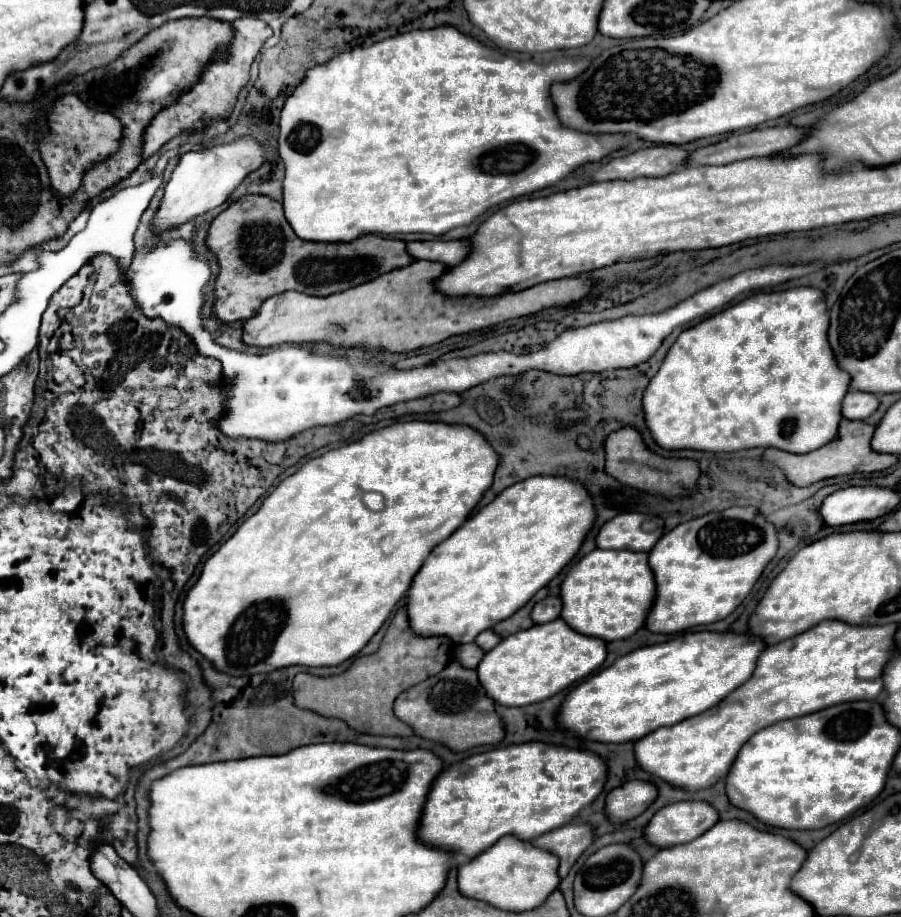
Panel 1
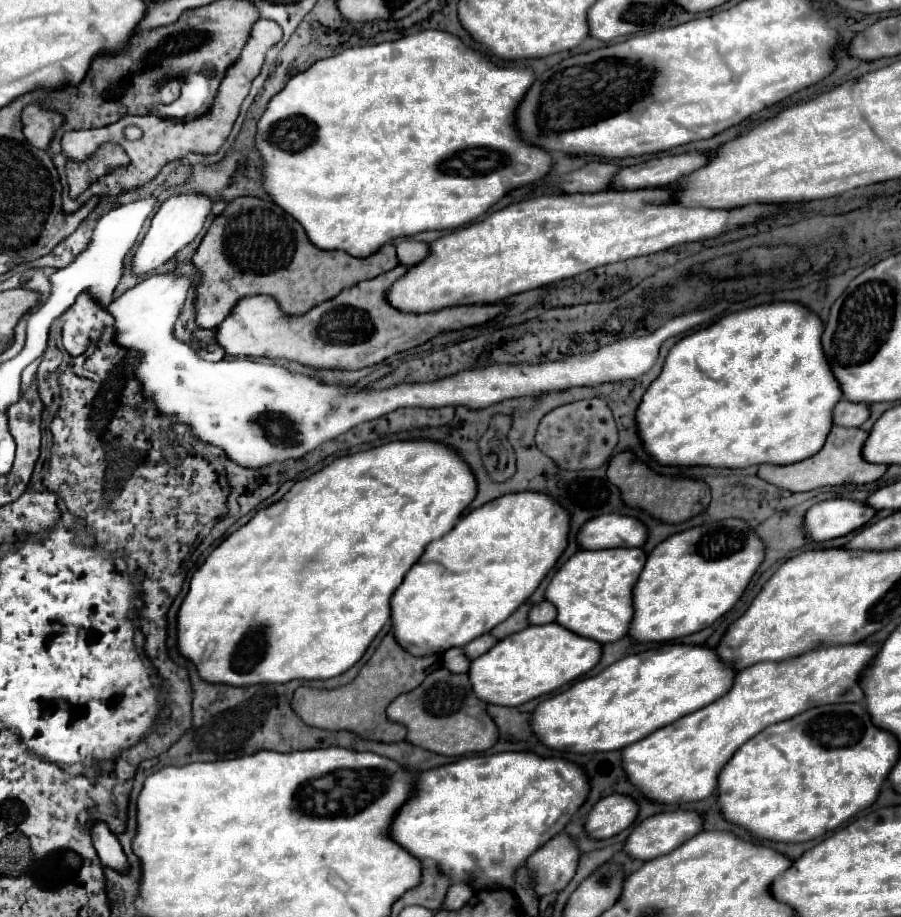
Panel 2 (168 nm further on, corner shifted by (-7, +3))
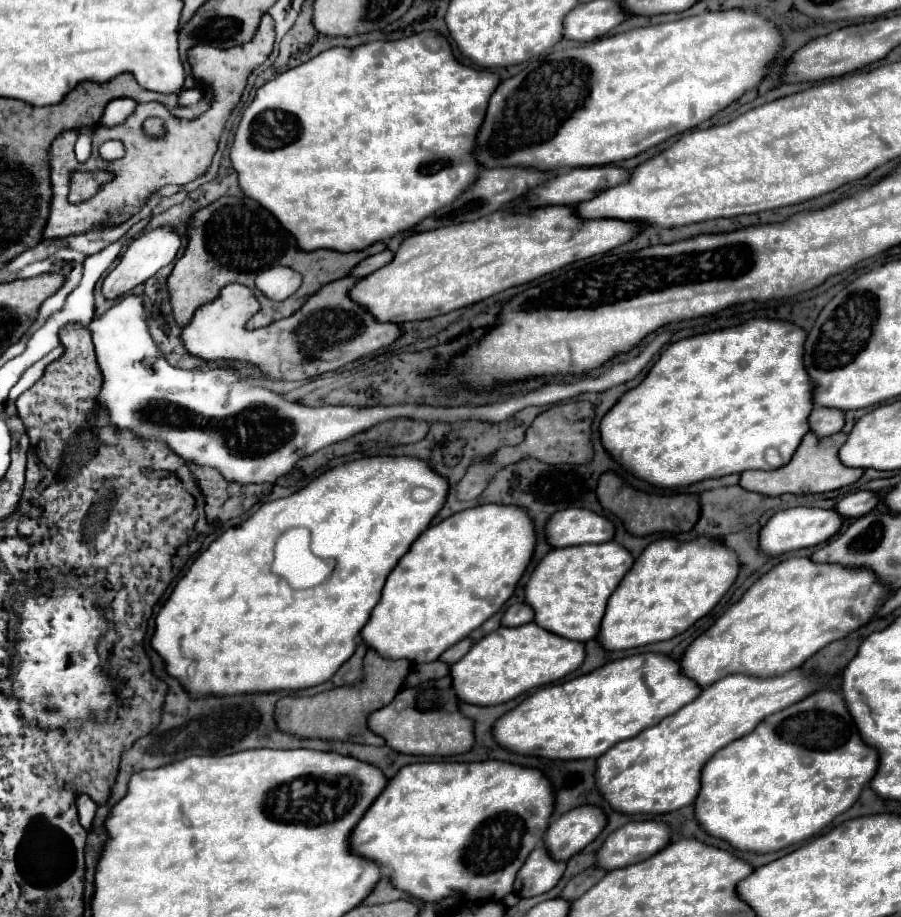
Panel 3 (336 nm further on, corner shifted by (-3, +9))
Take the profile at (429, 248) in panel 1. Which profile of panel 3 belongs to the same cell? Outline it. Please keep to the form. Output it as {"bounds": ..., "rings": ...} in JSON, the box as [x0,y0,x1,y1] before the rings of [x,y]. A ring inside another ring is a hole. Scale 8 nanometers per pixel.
{"bounds":[350,250,392,278],"rings":[[[384,250],[384,252],[380,252],[380,254],[374,254],[374,256],[362,260],[360,266],[350,272],[350,276],[352,276],[352,278],[364,278],[364,276],[368,276],[370,272],[378,270],[380,266],[384,266],[384,262],[390,262],[390,256],[392,256],[390,250]]]}

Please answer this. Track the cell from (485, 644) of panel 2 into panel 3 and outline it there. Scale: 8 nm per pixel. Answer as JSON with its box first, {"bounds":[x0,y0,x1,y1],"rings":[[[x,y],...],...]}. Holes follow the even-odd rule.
{"bounds":[440,638,472,664],"rings":[[[464,638],[464,640],[460,640],[456,646],[448,648],[448,650],[440,656],[440,660],[446,662],[446,664],[454,664],[454,662],[458,662],[458,660],[470,650],[470,646],[472,646],[472,640],[470,640],[470,638]]]}

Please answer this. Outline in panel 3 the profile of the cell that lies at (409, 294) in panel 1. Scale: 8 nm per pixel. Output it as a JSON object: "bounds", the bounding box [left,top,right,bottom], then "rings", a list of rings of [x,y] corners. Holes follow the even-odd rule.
{"bounds":[182,278,402,380],"rings":[[[340,278],[326,284],[308,298],[298,312],[260,330],[244,328],[244,324],[258,312],[254,292],[242,284],[228,284],[220,290],[216,300],[194,312],[190,324],[182,328],[182,344],[188,354],[202,358],[204,362],[242,360],[256,366],[272,380],[306,380],[320,376],[392,344],[402,334],[398,324],[374,322],[372,314],[348,298],[348,290],[356,282],[358,278]]]}

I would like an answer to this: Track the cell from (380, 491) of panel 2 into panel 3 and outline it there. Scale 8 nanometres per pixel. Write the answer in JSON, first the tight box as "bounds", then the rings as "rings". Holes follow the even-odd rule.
{"bounds":[150,456,448,698],"rings":[[[378,456],[378,458],[360,458],[360,460],[354,460],[354,462],[336,466],[332,470],[324,472],[322,476],[318,476],[316,480],[312,480],[300,492],[296,492],[296,494],[292,494],[288,498],[280,498],[280,500],[264,504],[256,514],[252,514],[238,528],[230,528],[220,538],[216,538],[194,560],[194,564],[190,566],[186,576],[178,580],[178,584],[174,586],[170,598],[164,602],[164,606],[160,608],[160,612],[156,616],[156,630],[154,630],[154,636],[150,638],[152,650],[156,650],[158,656],[162,658],[168,676],[176,678],[182,684],[182,688],[192,698],[256,694],[256,692],[278,692],[278,690],[304,690],[304,688],[312,688],[312,686],[318,686],[318,684],[326,682],[354,654],[358,634],[364,628],[364,624],[368,622],[374,606],[380,600],[380,592],[382,592],[382,586],[386,582],[386,576],[390,574],[392,566],[398,564],[402,554],[406,554],[410,544],[422,534],[422,530],[428,528],[430,520],[438,514],[438,510],[444,504],[446,492],[448,492],[446,478],[438,476],[436,472],[432,472],[426,466],[426,462],[422,462],[418,458],[406,458],[406,456],[404,458]],[[296,526],[304,526],[304,528],[310,530],[310,534],[312,534],[310,536],[310,550],[316,556],[320,556],[320,558],[334,558],[336,560],[334,574],[330,574],[330,578],[326,578],[326,582],[322,582],[322,586],[314,586],[310,590],[290,590],[290,586],[286,586],[286,582],[282,582],[282,578],[274,578],[274,574],[270,574],[270,558],[274,558],[274,542],[276,542],[278,534],[282,534],[282,530],[296,528]]]}

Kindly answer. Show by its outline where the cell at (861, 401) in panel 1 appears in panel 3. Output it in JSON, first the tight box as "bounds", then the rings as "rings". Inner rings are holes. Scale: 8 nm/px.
{"bounds":[808,408,844,438],"rings":[[[814,408],[812,414],[808,416],[808,426],[810,426],[810,432],[814,432],[818,438],[832,436],[840,432],[844,426],[844,412]]]}

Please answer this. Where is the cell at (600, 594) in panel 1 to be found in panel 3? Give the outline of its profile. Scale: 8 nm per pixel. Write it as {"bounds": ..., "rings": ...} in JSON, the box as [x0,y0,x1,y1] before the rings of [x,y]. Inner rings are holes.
{"bounds":[524,542,632,642],"rings":[[[616,542],[550,550],[536,564],[524,588],[526,604],[534,610],[534,622],[544,630],[568,640],[588,642],[596,638],[604,616],[606,600],[632,564],[632,554]]]}

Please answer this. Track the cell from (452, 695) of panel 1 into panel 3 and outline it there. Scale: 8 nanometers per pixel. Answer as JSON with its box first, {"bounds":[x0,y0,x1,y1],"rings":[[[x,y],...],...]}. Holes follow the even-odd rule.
{"bounds":[368,676,474,756],"rings":[[[448,676],[424,682],[416,688],[400,690],[388,706],[368,718],[368,728],[386,740],[386,746],[410,756],[452,756],[464,754],[474,744],[472,720],[458,710],[458,698],[452,692]]]}

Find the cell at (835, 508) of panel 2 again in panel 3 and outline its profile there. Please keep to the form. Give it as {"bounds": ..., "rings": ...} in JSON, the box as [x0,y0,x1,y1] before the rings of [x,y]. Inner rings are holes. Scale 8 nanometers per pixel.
{"bounds":[758,508,842,558],"rings":[[[790,508],[776,512],[764,528],[758,532],[758,550],[764,552],[768,558],[778,558],[786,552],[810,548],[820,542],[826,542],[830,536],[834,536],[840,530],[842,516],[834,514],[834,510],[822,510],[822,508]]]}

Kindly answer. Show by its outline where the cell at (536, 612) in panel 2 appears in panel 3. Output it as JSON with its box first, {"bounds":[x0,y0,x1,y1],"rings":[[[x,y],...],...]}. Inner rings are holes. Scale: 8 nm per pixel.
{"bounds":[502,602,534,628],"rings":[[[524,602],[512,604],[512,606],[502,614],[502,626],[508,626],[508,628],[522,626],[522,624],[526,624],[526,622],[532,622],[532,616],[534,616],[534,614],[530,614],[530,606],[524,606]]]}

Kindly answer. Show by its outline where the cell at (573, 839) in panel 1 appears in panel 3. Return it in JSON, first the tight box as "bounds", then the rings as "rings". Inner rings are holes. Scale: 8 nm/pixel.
{"bounds":[514,848,566,898],"rings":[[[536,848],[520,868],[516,876],[516,886],[514,894],[520,898],[532,898],[538,894],[544,894],[556,886],[560,876],[564,874],[566,864],[564,862],[554,862],[548,854],[546,848]]]}

